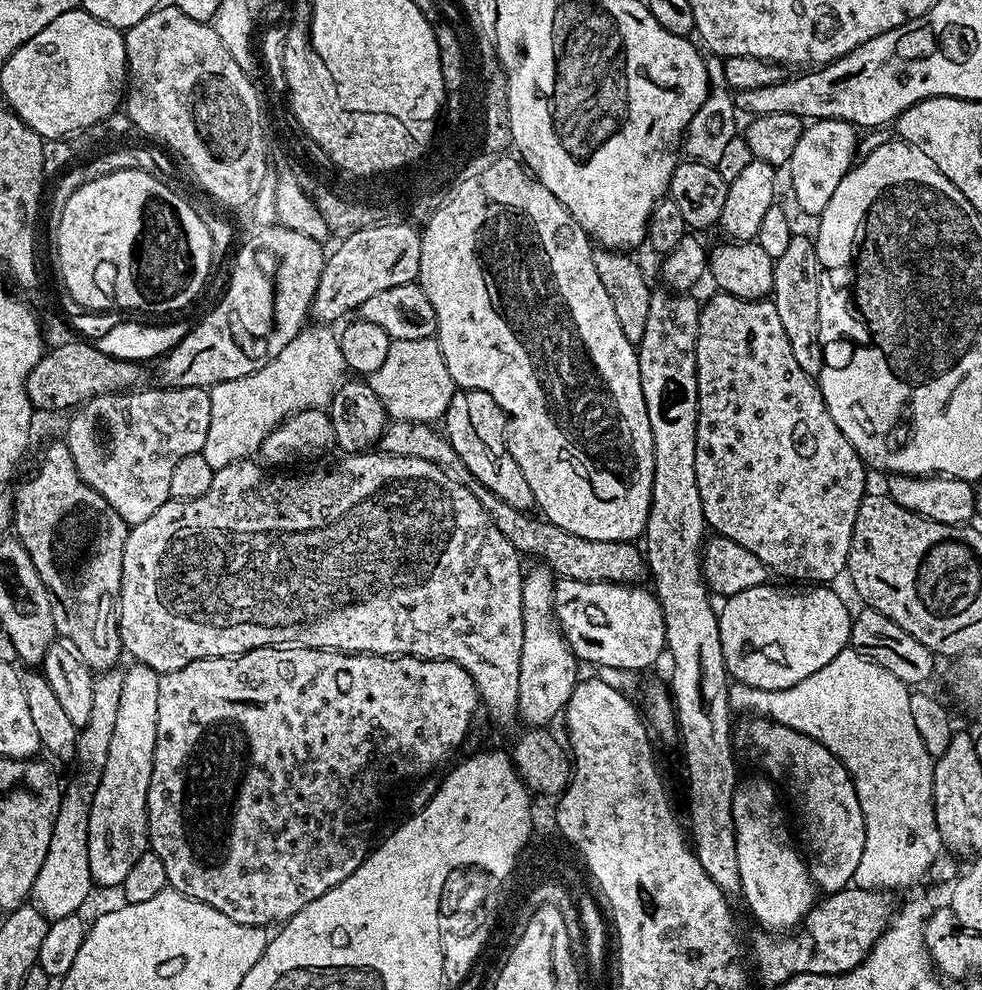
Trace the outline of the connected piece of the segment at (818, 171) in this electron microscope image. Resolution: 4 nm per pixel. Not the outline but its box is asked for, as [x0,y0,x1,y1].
[786,120,858,217]

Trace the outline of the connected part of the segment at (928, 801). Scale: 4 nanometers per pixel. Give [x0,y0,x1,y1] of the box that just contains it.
[728,646,942,888]

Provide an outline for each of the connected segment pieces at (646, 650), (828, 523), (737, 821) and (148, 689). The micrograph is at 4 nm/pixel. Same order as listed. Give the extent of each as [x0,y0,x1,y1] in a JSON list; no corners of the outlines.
[[552,580,665,672],[694,294,866,586],[732,778,818,934],[88,663,161,889]]

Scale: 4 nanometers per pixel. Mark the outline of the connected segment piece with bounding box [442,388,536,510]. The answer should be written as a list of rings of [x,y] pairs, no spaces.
[[[469,388],[457,390],[453,394],[442,419],[442,431],[448,437],[450,446],[454,446],[466,470],[470,470],[472,479],[482,482],[486,490],[498,494],[502,502],[510,502],[510,506],[528,510],[535,505],[536,499],[522,470],[518,470],[518,462],[514,462],[510,454],[506,443],[507,427],[508,417],[498,406],[498,402],[494,402],[494,398],[490,398],[490,394],[482,390]]]

